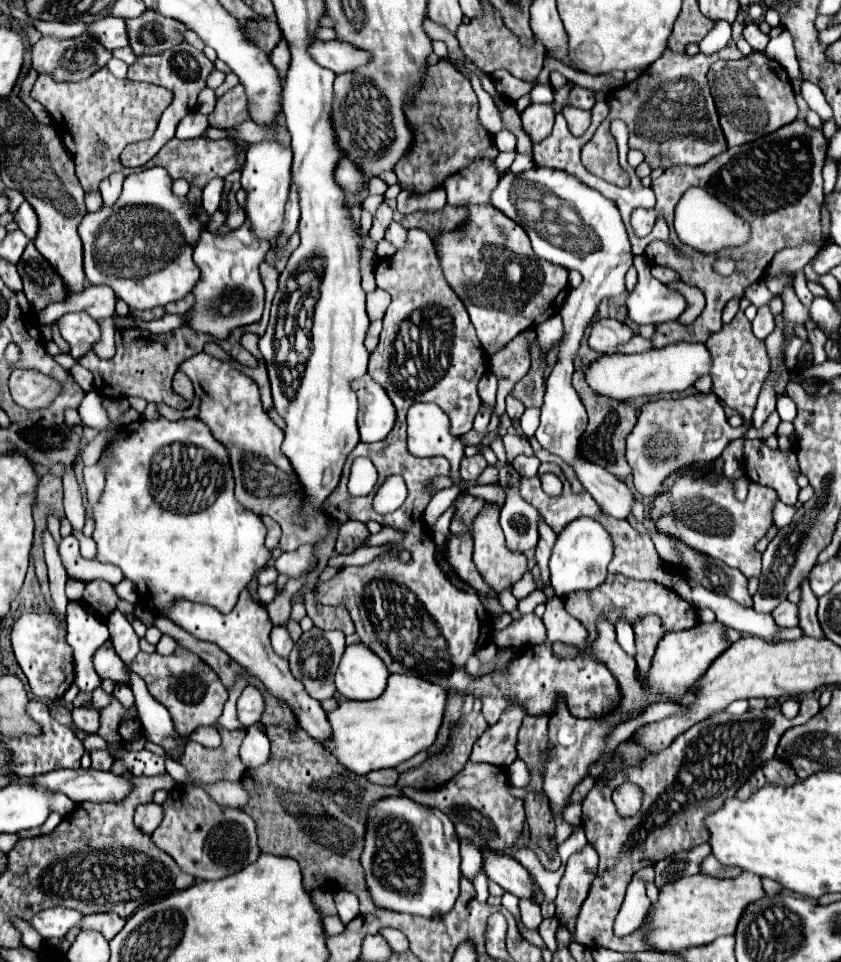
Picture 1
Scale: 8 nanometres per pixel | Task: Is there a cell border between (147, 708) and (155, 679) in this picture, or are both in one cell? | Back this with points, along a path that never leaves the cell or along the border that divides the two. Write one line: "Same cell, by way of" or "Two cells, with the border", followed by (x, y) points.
Two cells, with the border (129, 674), (136, 673), (144, 680), (148, 692), (153, 696), (153, 699), (158, 700), (160, 704), (163, 704), (168, 709), (169, 715), (173, 720)

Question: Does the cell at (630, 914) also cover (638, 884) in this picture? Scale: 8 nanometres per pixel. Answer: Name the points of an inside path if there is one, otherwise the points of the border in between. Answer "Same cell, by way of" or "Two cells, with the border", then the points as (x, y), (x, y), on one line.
Same cell, by way of (634, 899)

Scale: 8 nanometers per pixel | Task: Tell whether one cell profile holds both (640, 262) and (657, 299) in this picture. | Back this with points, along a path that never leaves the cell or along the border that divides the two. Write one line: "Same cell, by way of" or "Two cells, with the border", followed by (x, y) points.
Same cell, by way of (650, 300)

